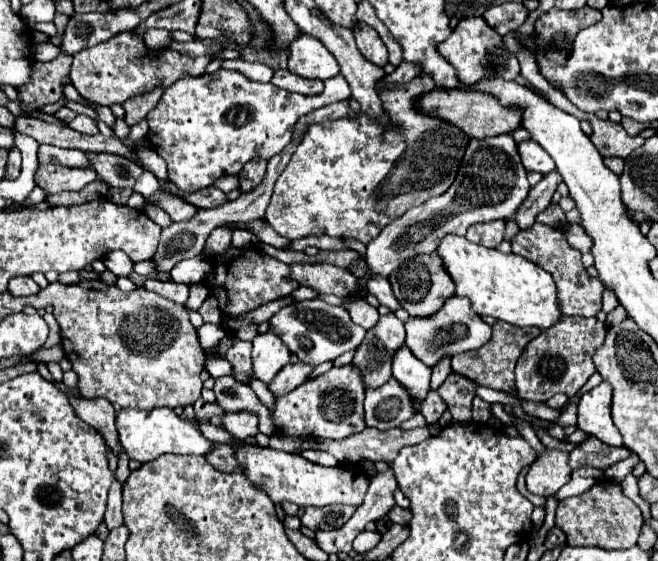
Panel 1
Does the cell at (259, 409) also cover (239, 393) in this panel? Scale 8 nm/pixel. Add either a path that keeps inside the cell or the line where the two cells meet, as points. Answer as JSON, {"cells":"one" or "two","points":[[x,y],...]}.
{"cells":"one","points":[[249,401]]}

